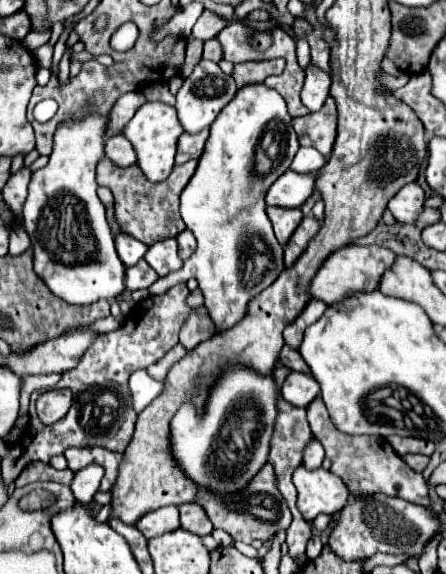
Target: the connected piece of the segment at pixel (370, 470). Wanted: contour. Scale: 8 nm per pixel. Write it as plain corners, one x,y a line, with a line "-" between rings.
316,397
307,407
307,419
313,435
323,443
327,459
331,459
331,471
343,479
353,495
383,493
389,497
401,497
405,501
425,505
429,503
429,485
421,473
407,467
407,463
393,451
383,437
351,437
335,431
323,399

